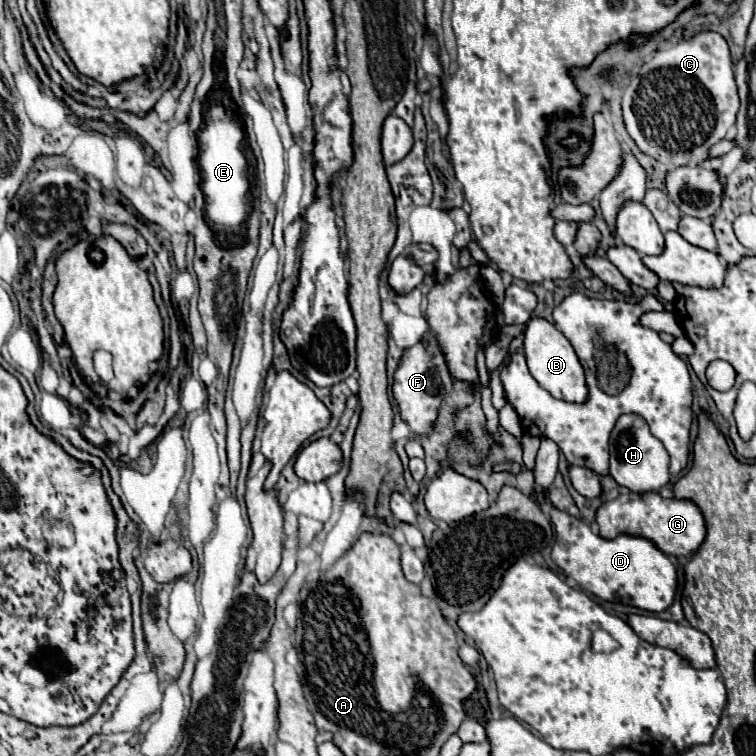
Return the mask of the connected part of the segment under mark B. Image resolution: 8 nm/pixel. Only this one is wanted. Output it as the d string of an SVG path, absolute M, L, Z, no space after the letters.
M530 319L524 333L524 353L526 353L526 361L532 377L552 397L570 401L570 403L584 403L588 399L588 383L584 377L584 367L580 365L574 347L556 329L556 325L552 325L546 319Z

